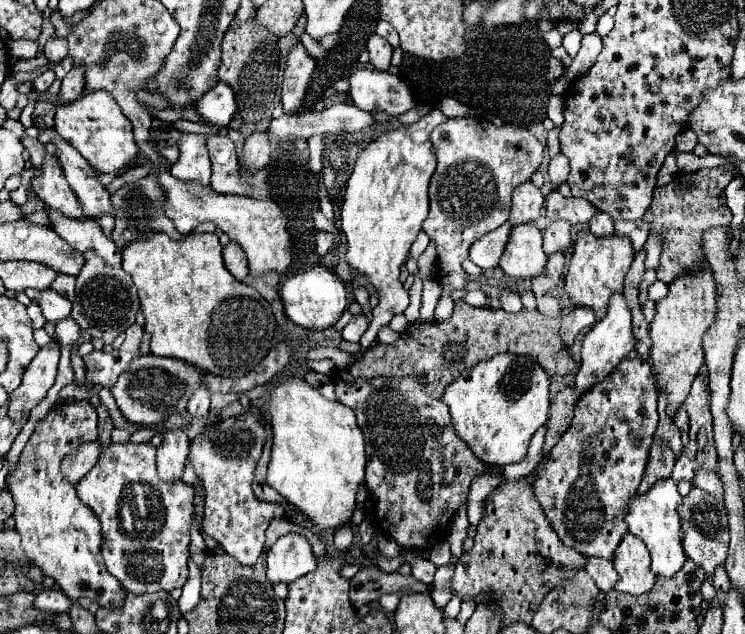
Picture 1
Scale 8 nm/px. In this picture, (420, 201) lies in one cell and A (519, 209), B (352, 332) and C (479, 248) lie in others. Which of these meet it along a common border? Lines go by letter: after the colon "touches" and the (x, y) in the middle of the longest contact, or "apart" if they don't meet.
A: apart
B: touches (364, 332)
C: apart

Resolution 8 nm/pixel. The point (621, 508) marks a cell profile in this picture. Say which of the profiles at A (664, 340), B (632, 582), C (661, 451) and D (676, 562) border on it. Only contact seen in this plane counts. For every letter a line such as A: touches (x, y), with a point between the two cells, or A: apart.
A: touches (653, 375)
B: touches (618, 545)
C: touches (645, 466)
D: touches (627, 512)

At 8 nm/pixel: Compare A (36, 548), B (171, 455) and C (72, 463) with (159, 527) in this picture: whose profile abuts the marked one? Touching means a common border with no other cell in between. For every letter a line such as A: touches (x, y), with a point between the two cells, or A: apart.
A: touches (101, 539)
B: touches (158, 473)
C: touches (91, 468)

